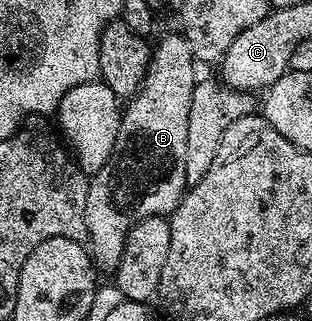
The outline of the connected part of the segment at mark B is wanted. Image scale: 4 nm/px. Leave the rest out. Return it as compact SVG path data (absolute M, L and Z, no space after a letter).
M166 34L159 40L158 46L156 42L142 87L123 109L120 132L116 136L112 156L108 156L106 163L93 171L88 188L88 204L84 204L84 224L88 224L90 258L94 261L95 270L103 275L113 275L118 269L120 256L124 256L126 237L132 227L145 218L173 214L178 201L188 189L184 160L188 153L188 108L192 108L192 92L196 85L194 66L196 59L185 34Z

